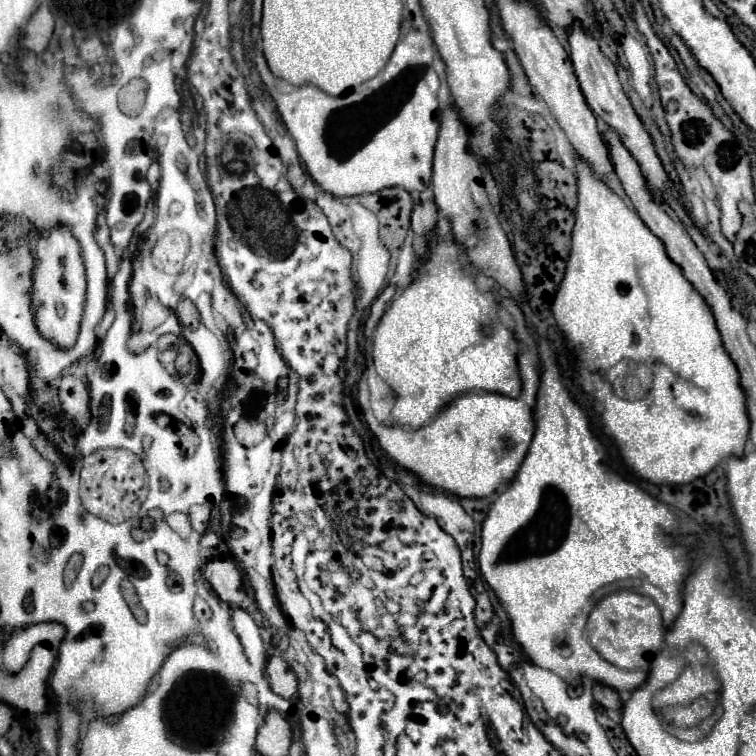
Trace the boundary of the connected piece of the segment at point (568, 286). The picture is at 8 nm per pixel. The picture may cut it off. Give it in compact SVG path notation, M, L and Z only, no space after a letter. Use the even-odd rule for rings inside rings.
M578 159L576 165L578 165L576 225L574 225L574 231L572 231L572 249L570 249L570 257L568 257L568 263L566 263L566 273L564 273L564 279L560 283L560 287L558 287L558 293L556 293L556 299L554 299L554 305L552 305L554 319L556 319L558 327L560 327L560 331L564 333L568 345L578 355L578 363L580 363L578 381L580 381L582 389L588 395L592 395L594 407L600 413L600 417L602 417L604 433L608 437L612 437L614 443L618 445L624 463L638 477L648 479L650 483L672 483L672 485L690 483L690 481L694 481L694 479L704 477L706 473L710 473L724 457L730 457L730 455L738 455L740 457L744 453L744 443L746 443L746 437L748 437L748 431L750 431L750 421L748 421L748 413L746 413L746 397L744 397L744 391L740 387L738 369L736 369L736 365L732 363L732 359L728 357L728 353L726 353L726 349L722 345L722 339L720 339L720 333L716 329L716 323L714 323L710 307L700 297L700 293L696 293L696 289L688 283L688 279L682 275L682 269L676 263L670 261L670 257L664 251L662 241L644 225L644 221L640 221L640 217L636 217L636 211L632 211L602 179L598 179L594 175L594 171L586 163L582 163ZM622 359L632 359L636 363L642 363L642 365L646 365L654 373L654 377L652 377L652 389L640 401L626 401L626 399L620 399L616 395L606 395L606 391L610 387L608 387L608 381L606 381L604 375L606 375L606 371L610 367L614 367Z

